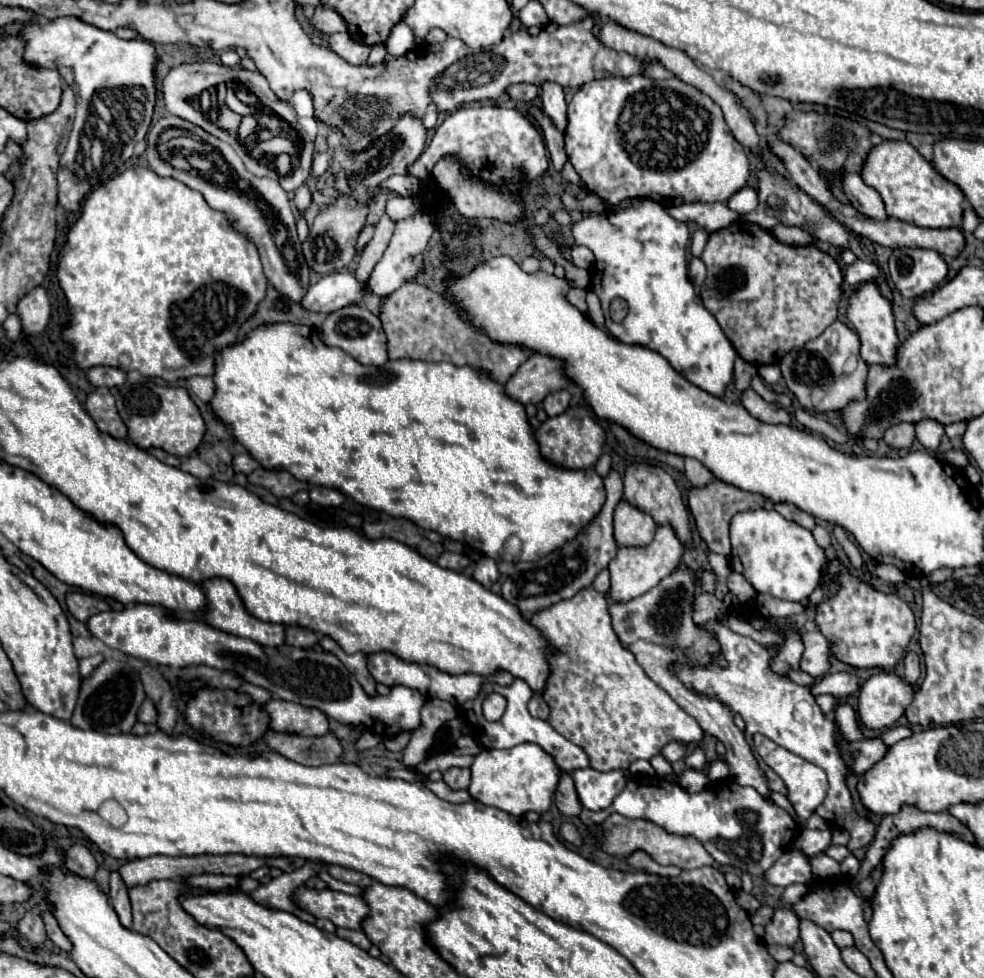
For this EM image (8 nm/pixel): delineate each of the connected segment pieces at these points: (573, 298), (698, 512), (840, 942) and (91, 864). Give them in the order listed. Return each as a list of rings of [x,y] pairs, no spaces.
[[[573,288],[573,290],[569,292],[569,302],[571,302],[573,306],[577,306],[581,312],[587,312],[587,304],[585,304],[585,290],[581,290],[581,288]]]
[[[715,480],[703,488],[693,488],[689,492],[689,510],[697,522],[697,530],[701,534],[701,538],[709,544],[711,552],[723,554],[729,558],[729,550],[731,550],[731,542],[729,542],[729,522],[733,518],[733,514],[745,512],[745,510],[757,510],[763,508],[765,498],[761,494],[753,494],[753,492],[745,492],[739,490],[735,486],[729,486],[721,480]]]
[[[835,930],[835,932],[831,932],[831,936],[833,936],[833,942],[839,948],[847,948],[847,946],[853,946],[855,944],[853,942],[853,936],[847,930]]]
[[[73,844],[67,850],[67,868],[85,876],[85,878],[93,878],[95,870],[97,870],[97,862],[95,856],[91,854],[91,850],[83,844]]]

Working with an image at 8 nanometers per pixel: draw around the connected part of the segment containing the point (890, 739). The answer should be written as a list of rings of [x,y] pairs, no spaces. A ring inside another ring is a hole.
[[[895,726],[895,728],[887,730],[887,732],[881,736],[881,740],[883,740],[887,746],[893,746],[895,742],[899,742],[899,740],[903,740],[903,738],[909,738],[909,736],[913,736],[913,730],[911,730],[909,726]]]

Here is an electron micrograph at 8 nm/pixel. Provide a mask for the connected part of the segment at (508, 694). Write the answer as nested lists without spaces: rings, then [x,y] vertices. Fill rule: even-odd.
[[[519,678],[513,680],[513,684],[507,686],[507,688],[497,686],[497,684],[485,684],[485,686],[481,688],[481,694],[479,694],[475,700],[469,700],[469,702],[463,704],[461,712],[463,712],[465,722],[467,722],[469,728],[471,728],[473,738],[475,738],[483,748],[513,748],[513,746],[517,746],[517,744],[531,742],[531,744],[541,746],[541,748],[555,760],[555,764],[557,764],[563,772],[569,772],[569,774],[571,774],[571,772],[577,770],[577,768],[587,768],[587,766],[589,766],[587,754],[585,754],[579,746],[575,746],[573,742],[569,742],[567,738],[563,738],[549,722],[539,720],[539,718],[533,718],[533,716],[529,714],[527,702],[531,700],[531,696],[533,696],[531,688],[529,688],[523,680],[519,680]],[[491,692],[497,692],[497,694],[501,694],[501,696],[507,698],[507,710],[505,710],[503,718],[497,720],[497,722],[487,722],[485,716],[483,716],[483,710],[481,710],[483,700],[485,700]]]

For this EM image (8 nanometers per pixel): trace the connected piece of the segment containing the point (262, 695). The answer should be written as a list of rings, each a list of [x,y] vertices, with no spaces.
[[[241,684],[241,686],[237,688],[237,692],[251,696],[253,702],[257,702],[257,704],[265,704],[265,702],[271,698],[271,694],[269,694],[267,690],[261,690],[259,686],[253,686],[253,684]]]

